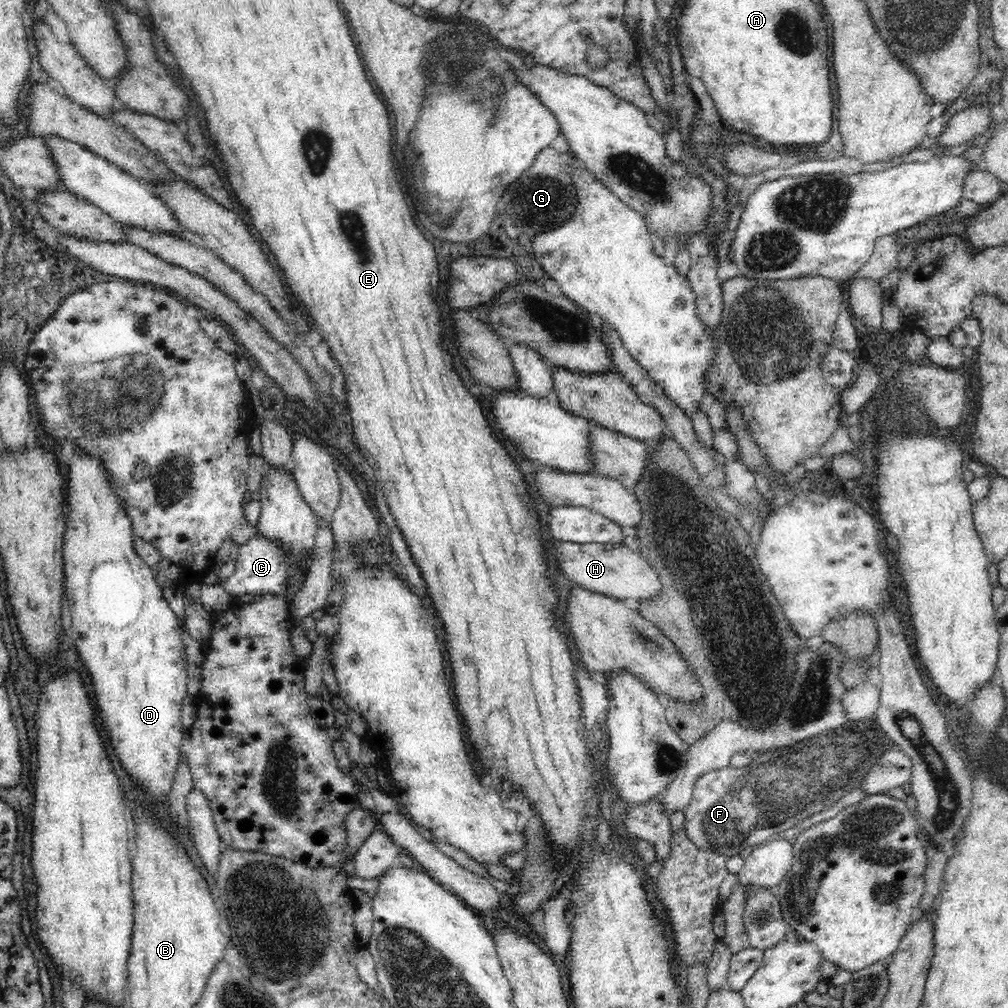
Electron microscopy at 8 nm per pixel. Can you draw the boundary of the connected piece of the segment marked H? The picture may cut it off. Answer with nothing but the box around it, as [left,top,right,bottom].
[552,538,662,602]

